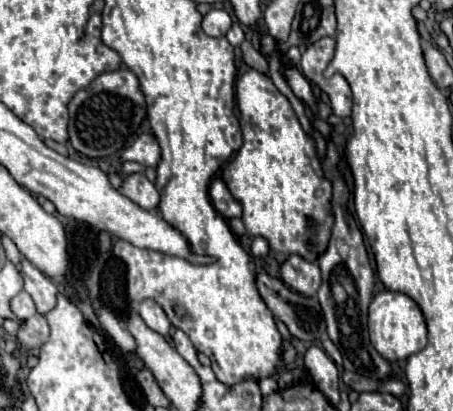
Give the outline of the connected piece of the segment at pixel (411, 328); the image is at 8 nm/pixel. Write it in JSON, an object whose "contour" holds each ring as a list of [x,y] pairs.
{"contour":[[[385,290],[385,292],[375,294],[375,298],[371,300],[371,306],[368,308],[368,330],[371,344],[389,362],[405,360],[411,354],[423,350],[423,346],[427,344],[425,318],[423,318],[419,306],[401,292]]]}

